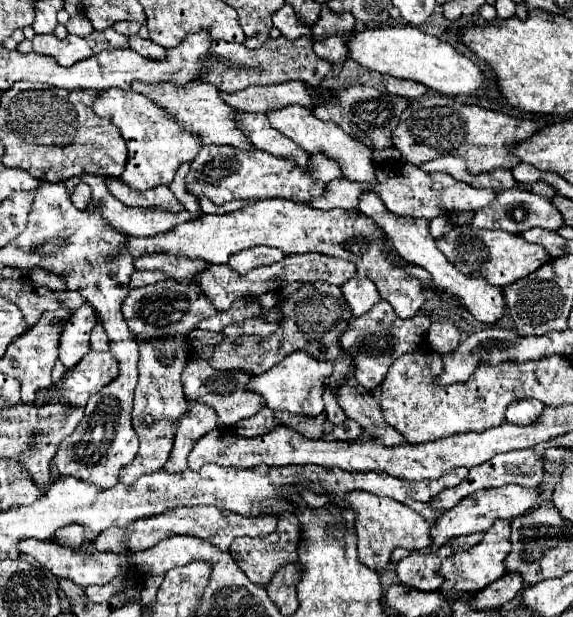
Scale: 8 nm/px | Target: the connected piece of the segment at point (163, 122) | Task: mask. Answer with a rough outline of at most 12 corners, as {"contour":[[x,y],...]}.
{"contour":[[131,89],[93,111],[117,125],[135,191],[171,185],[201,149],[195,135]]}

